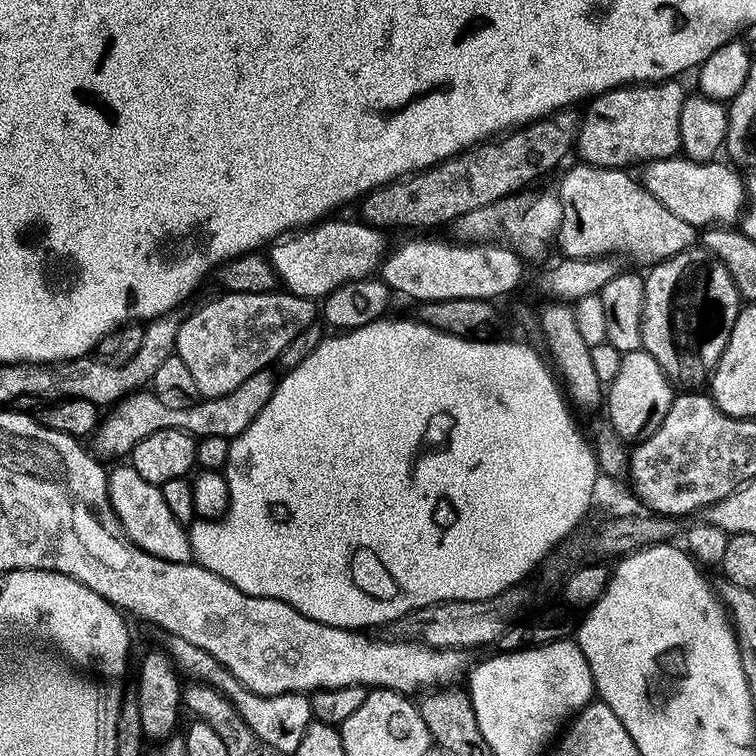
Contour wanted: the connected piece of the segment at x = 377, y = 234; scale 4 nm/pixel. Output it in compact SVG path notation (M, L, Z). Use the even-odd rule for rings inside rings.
M326 220L316 225L301 229L284 239L275 241L270 247L268 259L281 280L283 287L296 296L306 297L311 300L320 300L328 296L338 286L348 284L352 279L367 279L371 272L381 265L386 254L384 250L385 233L373 225L358 221Z

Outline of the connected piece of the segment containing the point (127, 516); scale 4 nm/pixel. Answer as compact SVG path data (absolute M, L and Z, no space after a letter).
M118 464L114 467L114 470L112 468L107 473L109 500L113 512L131 541L142 551L160 559L174 563L191 561L193 555L189 531L171 513L159 485L145 480L130 464Z

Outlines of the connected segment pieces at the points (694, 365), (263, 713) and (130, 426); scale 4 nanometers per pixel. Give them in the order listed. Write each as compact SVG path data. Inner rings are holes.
M704 248L676 252L669 260L654 265L644 276L644 310L640 327L643 351L650 353L654 362L662 366L673 385L688 390L709 383L742 307L742 297L730 270L715 252Z
M169 635L166 641L168 641L167 654L181 677L192 682L211 684L223 696L230 698L230 702L234 702L238 714L242 714L242 718L246 718L246 724L250 726L250 730L254 730L254 734L258 734L258 738L262 738L262 742L266 742L266 746L270 746L282 754L296 753L302 733L306 731L306 726L314 718L312 701L307 695L298 692L281 696L254 694L254 690L242 686L242 682L238 678L234 678L234 674L230 674L230 670L226 670L226 666L222 666L222 662L218 658L214 658L214 654L206 654L198 646L186 642L180 637Z
M268 368L256 371L228 394L201 398L196 403L181 408L166 406L166 402L162 402L162 398L158 398L151 390L131 392L111 405L109 412L112 413L103 417L92 438L95 448L93 451L103 461L108 462L114 458L118 459L112 461L120 460L123 459L120 458L122 456L127 457L142 438L160 429L177 429L200 440L206 437L226 437L231 440L245 432L246 427L250 426L250 422L273 396L276 377L271 372Z

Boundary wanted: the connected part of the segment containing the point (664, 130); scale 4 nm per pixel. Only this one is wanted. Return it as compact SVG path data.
M669 78L667 80L661 80L659 82L653 82L650 84L630 84L622 88L612 88L608 92L602 93L601 96L594 96L591 100L587 101L586 107L583 109L582 119L580 122L580 131L576 133L576 142L574 145L575 151L580 151L579 159L585 164L593 164L595 168L623 168L627 169L628 164L636 164L641 162L647 162L649 160L666 159L668 157L675 157L680 152L680 119L682 118L682 102L686 95L686 89L682 85L676 84L675 79Z

